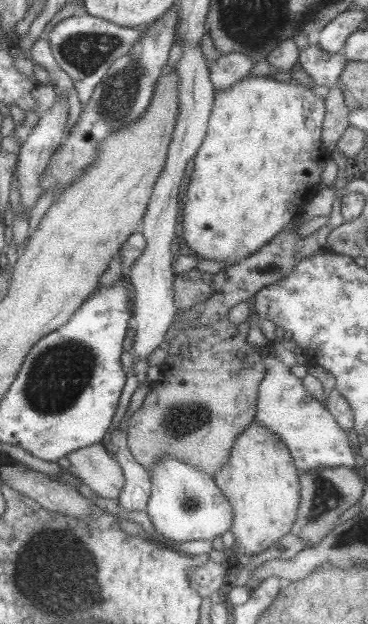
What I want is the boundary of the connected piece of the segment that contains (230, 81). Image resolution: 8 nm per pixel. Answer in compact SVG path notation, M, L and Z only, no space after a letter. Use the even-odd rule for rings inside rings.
M227 53L212 63L212 80L216 89L225 91L231 89L247 76L251 67L256 63L248 55L243 53Z

